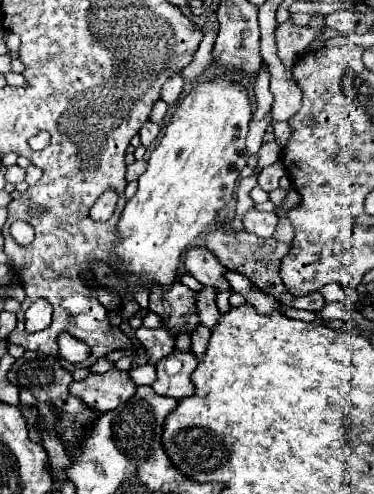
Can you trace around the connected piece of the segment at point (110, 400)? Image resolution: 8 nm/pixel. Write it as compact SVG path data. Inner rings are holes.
M112 368L102 376L88 374L84 380L72 382L70 392L74 396L80 396L80 400L86 400L86 404L92 404L92 408L110 412L118 404L132 398L136 384L130 380L128 370L122 372L118 368Z

